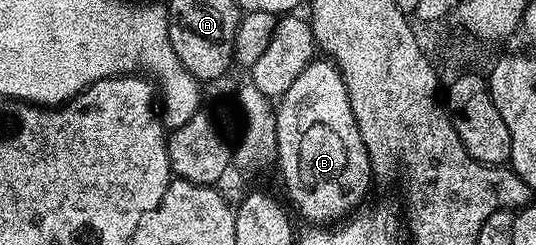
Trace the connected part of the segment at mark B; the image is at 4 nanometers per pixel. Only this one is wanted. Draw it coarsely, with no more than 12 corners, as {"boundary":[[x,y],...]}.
{"boundary":[[329,58],[277,100],[276,163],[310,225],[373,171]]}

